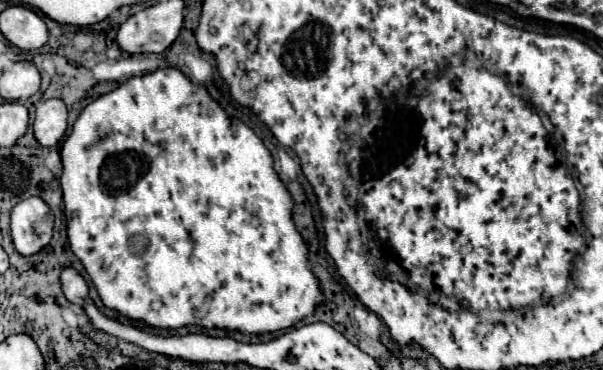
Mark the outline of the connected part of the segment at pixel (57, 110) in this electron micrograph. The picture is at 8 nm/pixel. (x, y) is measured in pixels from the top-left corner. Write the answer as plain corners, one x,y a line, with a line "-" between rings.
48,99
38,105
34,119
34,135
42,147
58,145
58,141
66,133
66,117
66,105
60,99

